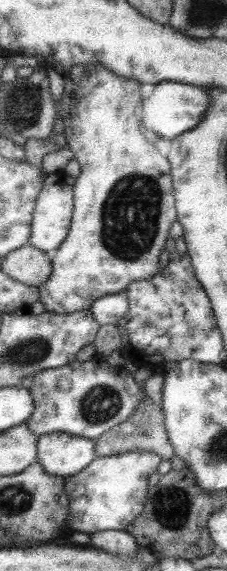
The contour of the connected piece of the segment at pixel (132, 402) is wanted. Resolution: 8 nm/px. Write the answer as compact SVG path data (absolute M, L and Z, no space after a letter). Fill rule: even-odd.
M99 355L84 362L74 360L58 368L39 370L30 380L27 389L33 409L24 423L36 439L42 434L63 433L95 441L106 430L124 422L144 397L130 374L120 366L108 365L104 356ZM58 378L66 378L68 388L58 387Z

